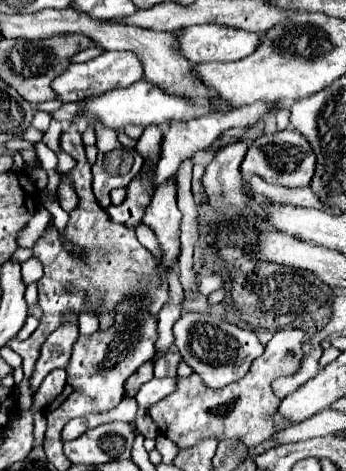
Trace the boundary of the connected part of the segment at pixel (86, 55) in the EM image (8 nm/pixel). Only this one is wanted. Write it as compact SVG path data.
M93 45L85 50L82 50L80 54L76 54L74 58L70 58L70 62L86 62L96 56L99 56L102 52L104 52L104 49L101 46Z

